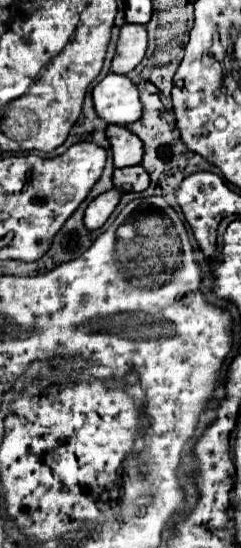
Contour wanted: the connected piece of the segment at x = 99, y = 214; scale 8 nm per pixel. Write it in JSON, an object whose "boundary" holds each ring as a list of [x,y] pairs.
{"boundary":[[[117,189],[105,191],[101,193],[97,199],[93,199],[85,211],[85,227],[87,229],[99,229],[105,225],[105,221],[109,219],[109,215],[113,213],[113,209],[117,207],[121,199],[121,193]]]}

